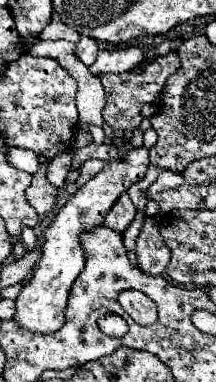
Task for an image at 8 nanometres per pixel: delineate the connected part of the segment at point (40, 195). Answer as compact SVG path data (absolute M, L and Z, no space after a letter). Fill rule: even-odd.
M40 158L40 164L42 164L42 172L38 172L38 176L34 176L32 184L26 188L26 198L36 208L38 214L48 214L56 204L58 190L46 180L48 160Z

